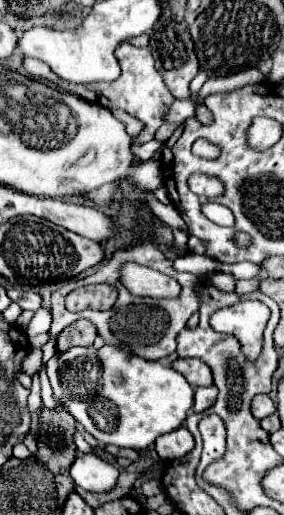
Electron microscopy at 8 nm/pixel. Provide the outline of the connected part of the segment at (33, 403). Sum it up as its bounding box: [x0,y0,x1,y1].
[28,373,42,414]

